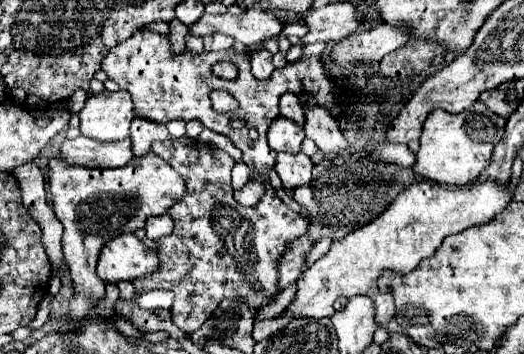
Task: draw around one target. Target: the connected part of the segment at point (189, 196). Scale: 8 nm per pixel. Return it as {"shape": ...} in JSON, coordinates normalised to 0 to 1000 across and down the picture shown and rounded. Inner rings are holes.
{"shape":[[[317,393],[298,398],[290,410],[290,427],[305,438],[324,472],[332,472],[355,511],[355,556],[340,568],[324,590],[324,607],[332,619],[332,653],[321,669],[302,675],[305,703],[298,709],[309,732],[309,749],[302,771],[256,794],[260,822],[286,822],[286,816],[321,816],[332,828],[332,862],[328,862],[328,907],[355,935],[359,946],[385,924],[385,912],[405,890],[405,879],[427,850],[473,850],[477,873],[489,873],[489,890],[508,873],[519,845],[531,833],[531,732],[550,698],[553,681],[576,669],[588,647],[588,630],[561,602],[550,579],[538,573],[534,556],[519,540],[519,556],[504,556],[485,585],[462,585],[443,556],[443,523],[439,523],[439,483],[447,472],[447,449],[408,415],[382,404],[374,393]]]}

